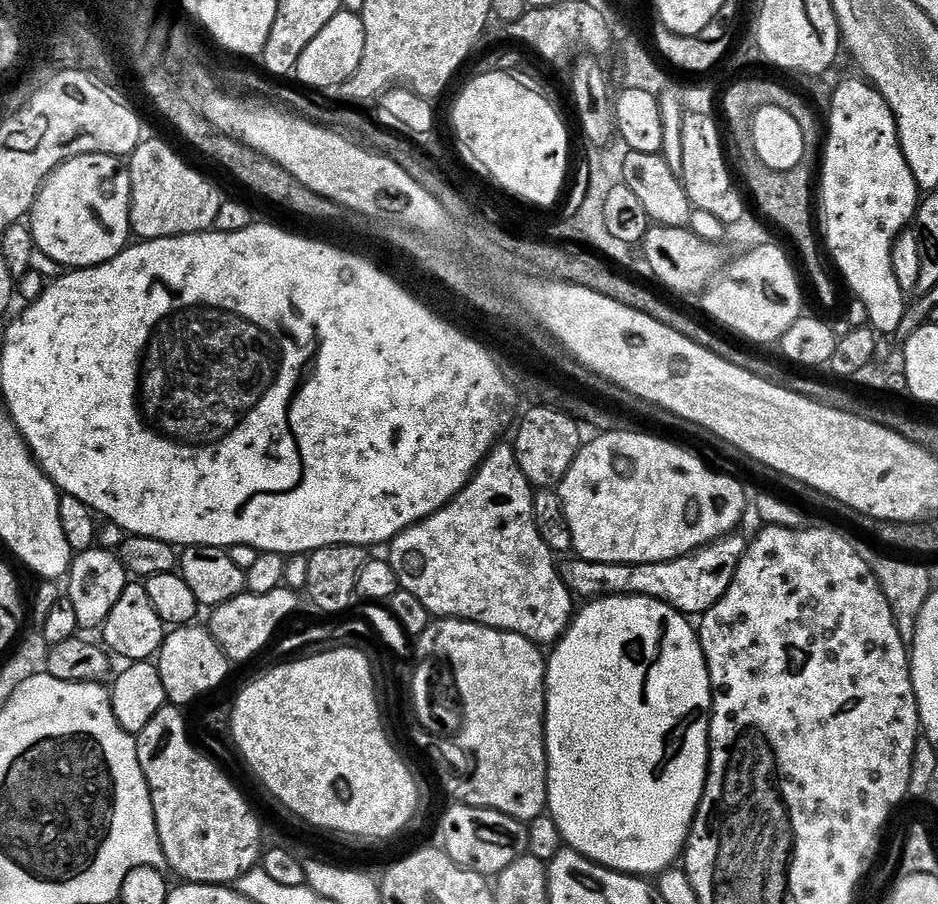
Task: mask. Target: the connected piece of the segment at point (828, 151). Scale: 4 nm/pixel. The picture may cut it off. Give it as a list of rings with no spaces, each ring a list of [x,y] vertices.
[[[863,79],[860,80],[848,80],[845,82],[845,84],[840,84],[837,86],[836,93],[834,93],[832,96],[832,109],[830,109],[828,112],[828,120],[826,116],[826,139],[823,141],[822,144],[822,167],[819,169],[818,172],[818,228],[819,231],[822,233],[822,244],[823,247],[826,249],[827,255],[830,257],[830,260],[830,255],[832,255],[832,260],[834,263],[836,263],[837,270],[840,271],[842,275],[844,275],[845,282],[848,283],[850,287],[852,287],[853,293],[851,293],[851,295],[855,297],[855,299],[861,300],[866,304],[866,310],[869,311],[869,325],[871,325],[871,327],[875,329],[877,333],[883,334],[883,332],[892,332],[892,334],[896,334],[899,333],[900,323],[902,322],[902,318],[904,317],[904,313],[906,311],[906,303],[904,304],[904,300],[906,300],[906,293],[904,293],[904,291],[902,290],[902,286],[898,286],[898,278],[894,278],[892,254],[896,251],[896,241],[904,235],[906,229],[909,227],[909,225],[911,225],[908,223],[910,223],[911,220],[913,223],[913,221],[917,219],[918,209],[920,206],[920,201],[922,199],[922,189],[920,185],[916,183],[914,174],[910,170],[910,166],[908,165],[908,163],[906,162],[906,158],[902,154],[902,146],[900,145],[900,131],[898,130],[898,126],[896,125],[896,116],[892,112],[892,107],[888,104],[887,100],[884,99],[884,96],[881,94],[881,92],[876,91],[876,89],[872,87],[871,83],[865,82]]]

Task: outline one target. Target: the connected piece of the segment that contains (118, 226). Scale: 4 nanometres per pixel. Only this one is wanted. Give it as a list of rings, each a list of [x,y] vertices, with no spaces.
[[[82,154],[78,158],[70,158],[62,166],[58,166],[56,172],[50,174],[50,178],[42,186],[38,198],[34,202],[30,213],[30,227],[32,237],[36,243],[36,250],[46,254],[47,257],[60,263],[65,270],[75,270],[78,268],[93,268],[99,264],[105,264],[113,260],[116,255],[125,248],[129,247],[130,237],[132,236],[132,223],[130,222],[130,206],[132,205],[132,173],[126,167],[125,161],[119,156],[110,154]]]

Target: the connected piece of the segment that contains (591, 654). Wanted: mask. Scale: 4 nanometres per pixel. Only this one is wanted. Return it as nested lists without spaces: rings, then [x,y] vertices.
[[[608,596],[606,599],[594,600],[583,605],[585,608],[575,613],[568,631],[560,637],[558,643],[551,649],[546,660],[544,669],[544,693],[546,694],[546,710],[544,711],[544,745],[548,755],[548,807],[547,815],[560,831],[563,843],[571,851],[580,852],[588,860],[593,860],[596,864],[601,864],[604,868],[611,868],[614,872],[623,872],[626,876],[638,876],[641,878],[656,878],[661,873],[667,872],[684,855],[684,849],[688,843],[688,836],[692,833],[692,823],[696,817],[698,806],[702,802],[704,787],[708,781],[708,723],[712,721],[712,683],[708,673],[708,663],[702,654],[699,631],[694,627],[693,621],[677,608],[670,607],[666,602],[655,600],[649,596]]]

